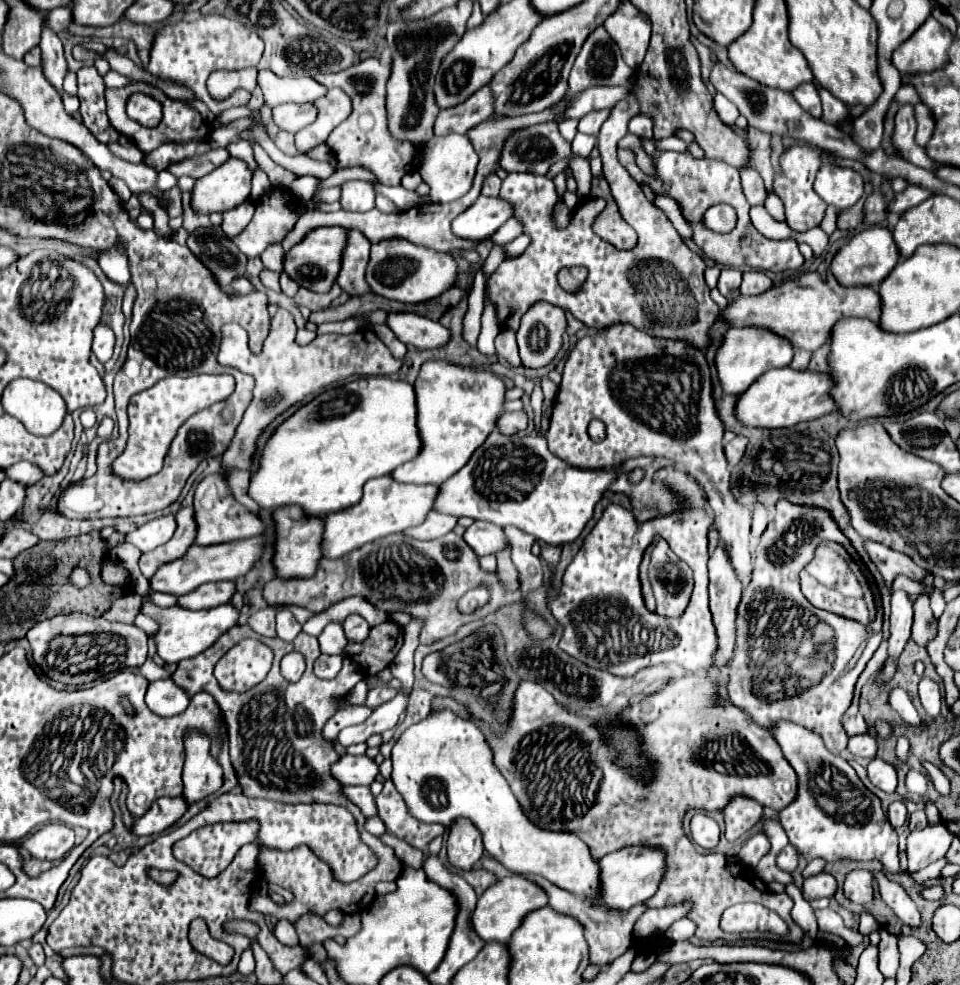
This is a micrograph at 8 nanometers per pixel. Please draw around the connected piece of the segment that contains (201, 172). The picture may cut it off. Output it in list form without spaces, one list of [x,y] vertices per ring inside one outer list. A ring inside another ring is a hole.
[[[213,149],[209,153],[205,153],[203,157],[195,157],[191,161],[181,161],[179,165],[171,165],[171,171],[175,177],[181,177],[181,175],[189,175],[193,179],[199,179],[199,177],[205,177],[207,173],[211,173],[215,167],[219,167],[223,161],[229,159],[229,153],[225,149]]]

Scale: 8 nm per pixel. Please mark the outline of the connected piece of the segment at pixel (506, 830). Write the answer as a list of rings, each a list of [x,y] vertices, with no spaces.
[[[451,709],[429,713],[423,721],[405,729],[393,747],[393,783],[403,793],[411,815],[425,823],[451,825],[457,817],[467,817],[483,835],[485,851],[505,869],[519,875],[541,875],[555,887],[583,897],[589,905],[617,911],[601,899],[601,867],[589,847],[567,831],[541,829],[527,819],[505,777],[493,763],[493,751],[483,731],[455,715]]]

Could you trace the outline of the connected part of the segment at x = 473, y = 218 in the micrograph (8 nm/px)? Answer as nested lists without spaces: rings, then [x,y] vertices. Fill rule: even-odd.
[[[481,195],[467,213],[461,213],[455,219],[455,233],[467,239],[483,241],[491,237],[507,219],[511,219],[513,207],[509,201],[503,201],[501,197],[485,197]]]

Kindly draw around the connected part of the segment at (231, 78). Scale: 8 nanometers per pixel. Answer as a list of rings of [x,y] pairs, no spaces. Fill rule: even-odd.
[[[243,69],[243,71],[213,72],[207,80],[207,88],[211,96],[216,100],[225,100],[235,89],[245,89],[253,93],[257,87],[257,69]]]

